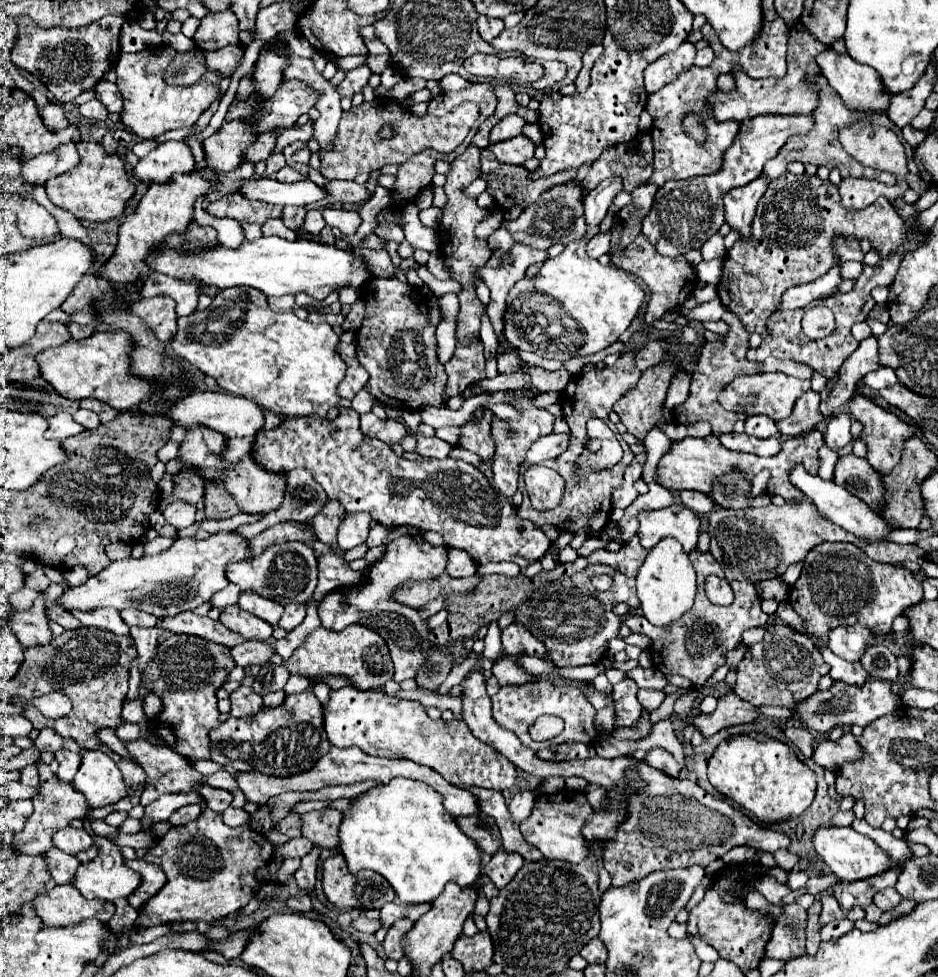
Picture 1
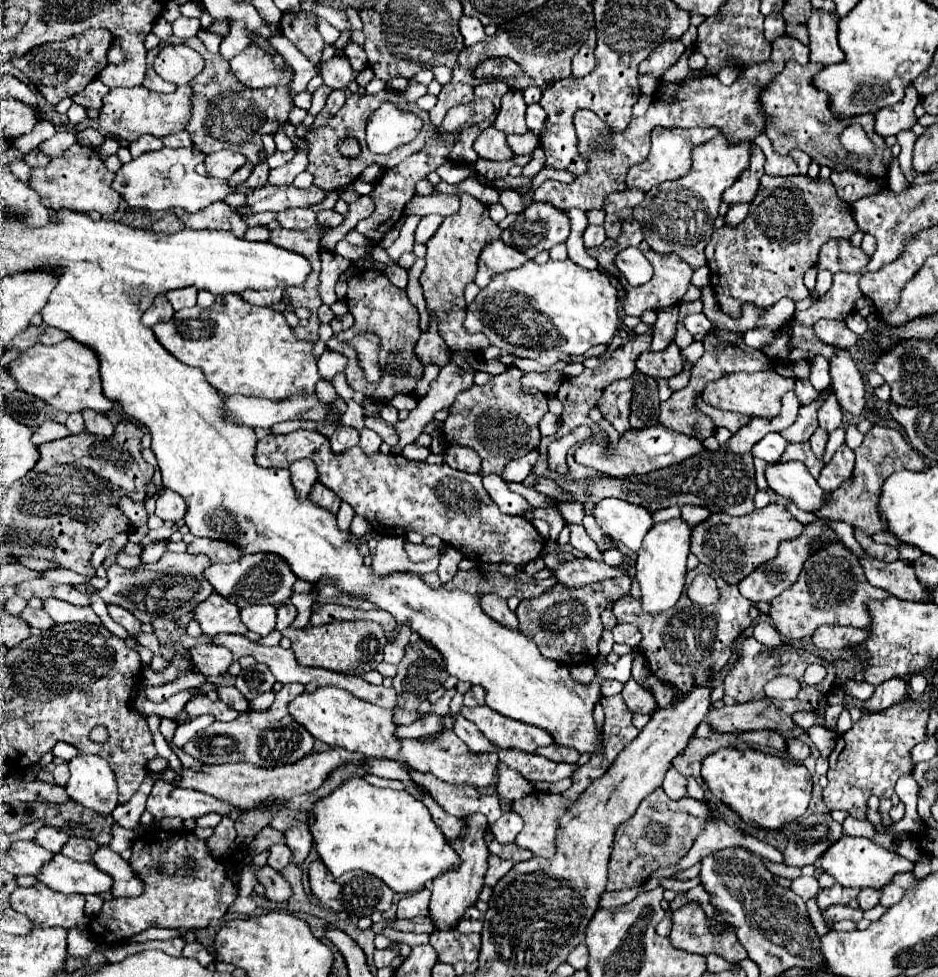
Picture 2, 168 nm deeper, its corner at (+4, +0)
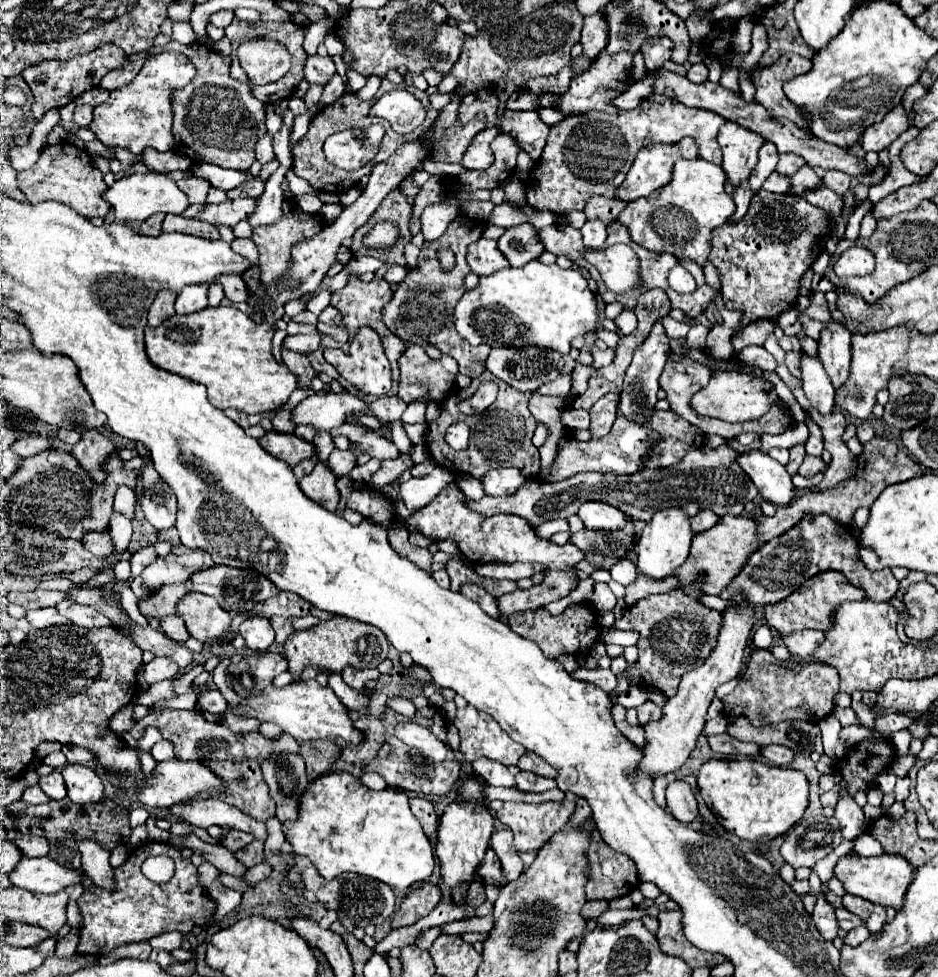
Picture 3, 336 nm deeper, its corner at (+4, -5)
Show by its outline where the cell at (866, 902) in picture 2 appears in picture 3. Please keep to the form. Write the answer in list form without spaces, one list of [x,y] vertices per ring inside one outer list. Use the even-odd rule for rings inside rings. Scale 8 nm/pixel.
[[[844,894],[842,904],[844,904],[844,908],[846,908],[848,912],[860,916],[862,920],[866,920],[866,918],[872,914],[872,910],[874,910],[874,904],[872,904],[872,902],[862,900],[862,898],[858,898],[858,896],[852,896],[852,894]]]

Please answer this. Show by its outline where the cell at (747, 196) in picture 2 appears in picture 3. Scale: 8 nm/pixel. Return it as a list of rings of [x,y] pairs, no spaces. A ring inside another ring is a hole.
[[[728,120],[724,126],[720,126],[718,144],[724,154],[722,168],[726,176],[732,180],[732,184],[748,180],[752,168],[758,162],[758,150],[764,144],[764,138]]]

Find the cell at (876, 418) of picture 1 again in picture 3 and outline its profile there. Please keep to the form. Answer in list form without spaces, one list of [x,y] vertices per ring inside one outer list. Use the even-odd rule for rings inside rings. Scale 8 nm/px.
[[[836,320],[826,322],[820,340],[818,340],[818,356],[834,384],[840,388],[848,380],[850,370],[850,338],[852,334]]]

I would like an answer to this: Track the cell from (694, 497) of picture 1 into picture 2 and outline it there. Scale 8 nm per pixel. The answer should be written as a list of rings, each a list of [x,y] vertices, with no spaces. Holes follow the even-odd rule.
[[[682,505],[682,507],[680,507],[680,513],[682,513],[682,519],[684,519],[690,527],[694,527],[694,525],[698,525],[698,523],[702,523],[704,519],[710,517],[710,511],[708,511],[708,509],[696,507],[696,505]]]

